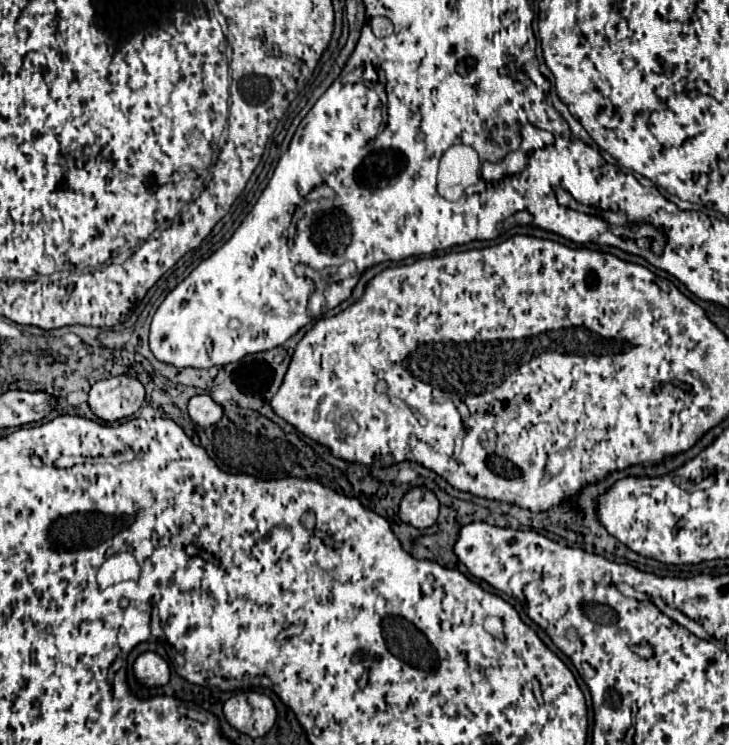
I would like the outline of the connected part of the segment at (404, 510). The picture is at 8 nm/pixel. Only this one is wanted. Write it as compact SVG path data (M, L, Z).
M413 487L401 501L399 509L401 521L417 529L431 527L437 521L437 515L439 515L439 501L425 487Z

